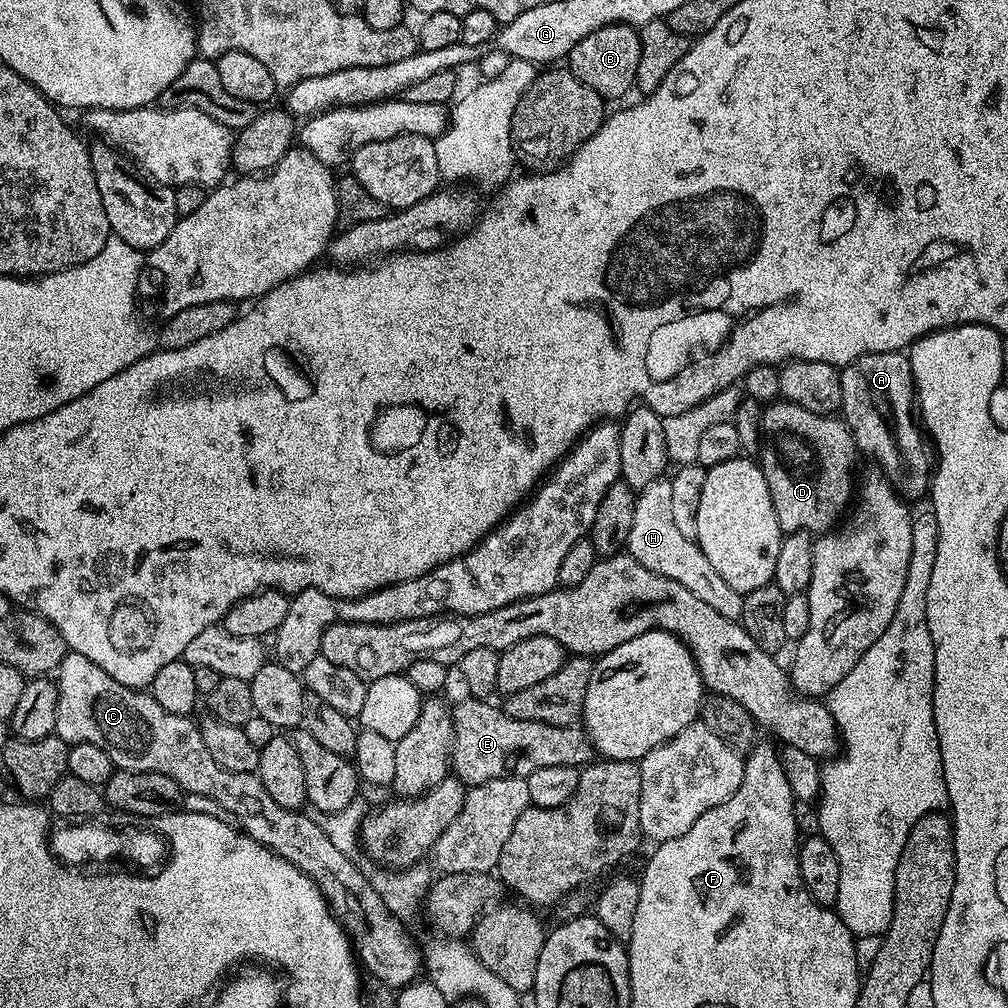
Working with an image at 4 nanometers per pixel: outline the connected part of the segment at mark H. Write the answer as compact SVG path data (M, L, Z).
M661 478L650 482L650 486L639 489L634 506L634 520L626 545L627 555L633 556L646 570L654 570L654 574L662 574L662 578L670 578L678 582L678 586L686 586L690 594L702 598L713 610L718 610L727 620L739 620L742 614L743 595L734 590L710 566L706 554L702 554L700 545L695 540L681 534L672 517L670 499L670 479Z

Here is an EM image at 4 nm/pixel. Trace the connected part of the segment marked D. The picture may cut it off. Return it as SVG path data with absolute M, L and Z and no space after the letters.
M783 398L764 408L760 423L758 463L766 478L766 486L770 486L770 498L774 502L774 514L780 523L781 533L823 534L837 527L854 496L852 467L856 464L856 456L858 457L858 449L854 438L839 415L813 414L811 410L802 410L802 406L794 406Z

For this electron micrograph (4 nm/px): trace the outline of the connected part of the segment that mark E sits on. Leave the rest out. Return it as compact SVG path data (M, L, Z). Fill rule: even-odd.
M464 698L457 708L451 709L452 725L452 759L451 771L455 779L465 786L490 782L494 778L507 776L528 777L534 770L542 770L545 766L570 766L581 769L586 764L593 763L594 749L592 740L583 727L567 724L566 726L550 726L546 722L526 722L522 718L510 718L503 707L496 708L484 698Z

